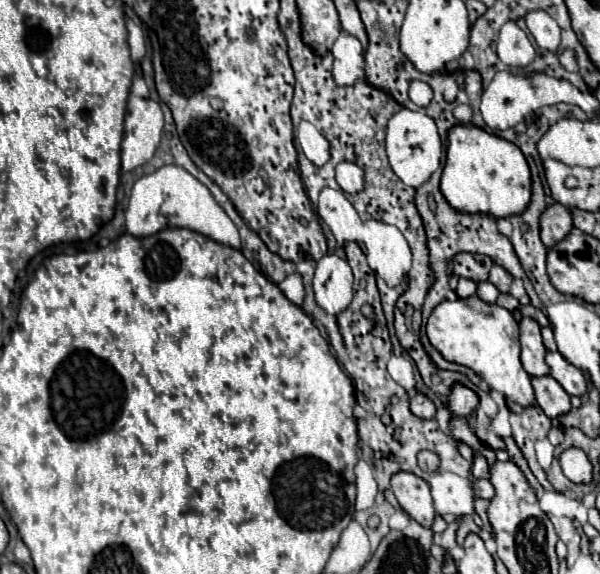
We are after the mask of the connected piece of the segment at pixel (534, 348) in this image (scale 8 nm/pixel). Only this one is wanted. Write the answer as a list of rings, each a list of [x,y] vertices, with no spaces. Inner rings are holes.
[[[522,317],[520,321],[520,343],[522,343],[522,365],[528,375],[542,377],[548,375],[548,367],[544,361],[546,347],[542,343],[540,325],[532,317]]]

